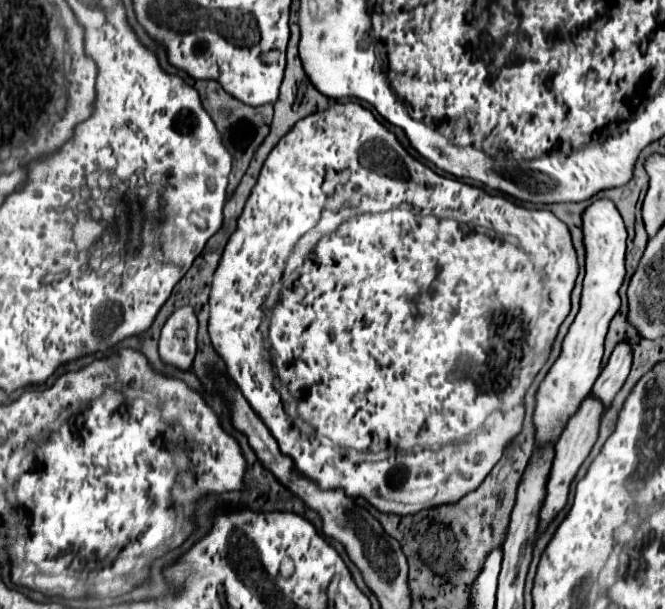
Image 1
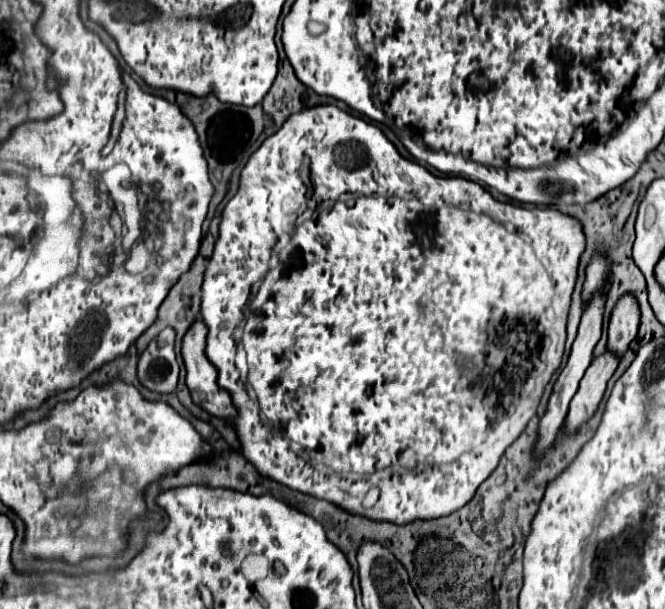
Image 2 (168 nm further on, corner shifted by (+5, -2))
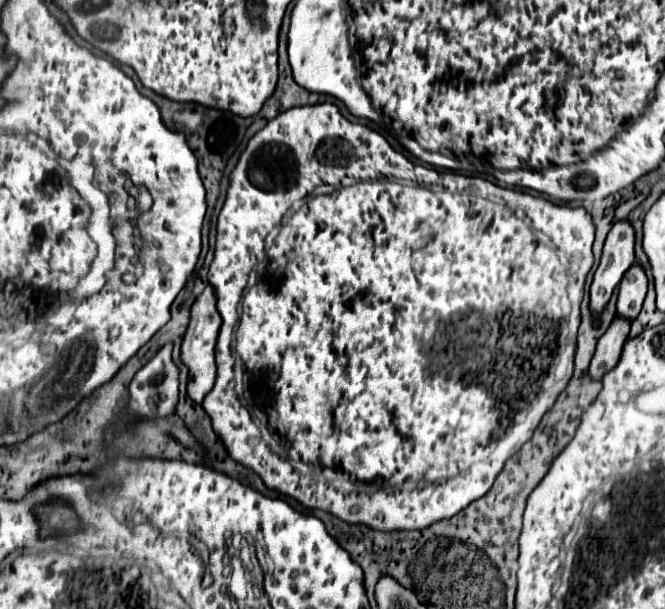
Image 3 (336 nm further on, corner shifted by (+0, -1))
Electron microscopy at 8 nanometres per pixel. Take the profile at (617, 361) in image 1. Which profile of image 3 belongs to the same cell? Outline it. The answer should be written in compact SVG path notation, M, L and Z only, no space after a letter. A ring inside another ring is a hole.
M632 266L626 274L624 280L620 282L620 292L618 292L618 316L634 322L642 310L642 302L646 298L646 274L640 266Z

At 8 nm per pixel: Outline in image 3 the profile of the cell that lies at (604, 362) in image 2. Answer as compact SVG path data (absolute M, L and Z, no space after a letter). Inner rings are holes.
M616 316L614 322L610 324L608 332L598 340L596 354L594 354L590 368L588 368L590 378L602 380L602 376L618 364L618 360L622 356L622 348L628 340L628 334L630 334L630 322Z

